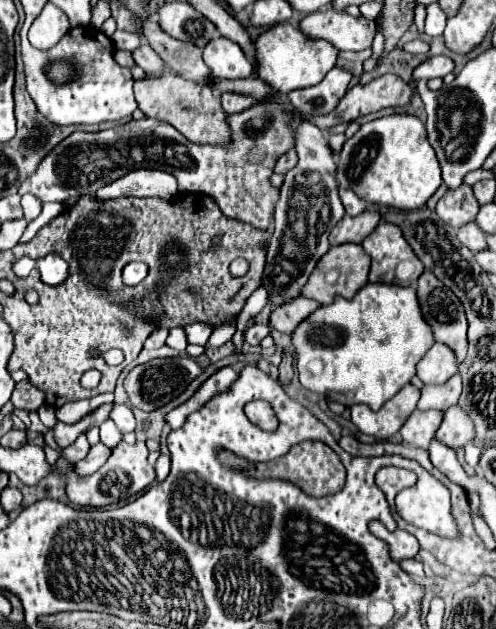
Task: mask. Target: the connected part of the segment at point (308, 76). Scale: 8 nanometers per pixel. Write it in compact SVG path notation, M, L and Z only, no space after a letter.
M279 23L275 27L265 29L255 41L255 49L257 63L261 67L259 77L265 79L265 83L269 83L281 95L287 95L293 89L303 89L321 83L323 77L335 67L339 53L329 41L307 37L303 31L299 31L297 25L291 23Z

